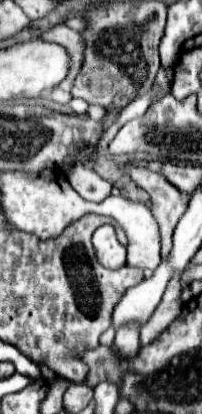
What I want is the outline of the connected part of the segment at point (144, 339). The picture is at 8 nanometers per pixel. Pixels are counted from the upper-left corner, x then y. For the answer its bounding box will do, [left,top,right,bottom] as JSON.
[139,271,183,345]

